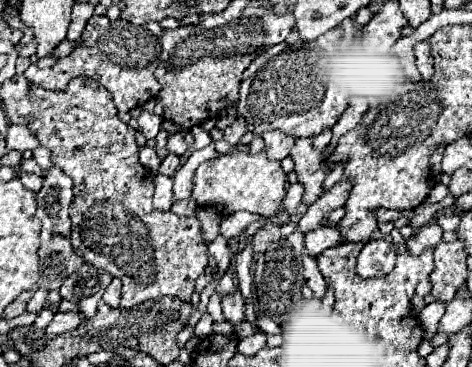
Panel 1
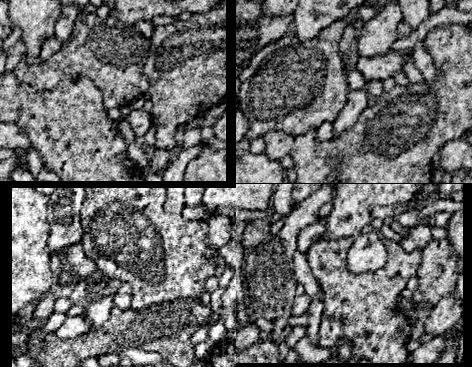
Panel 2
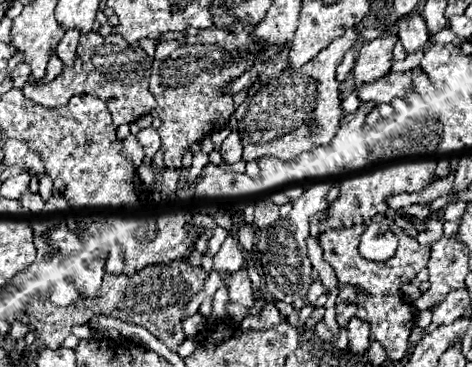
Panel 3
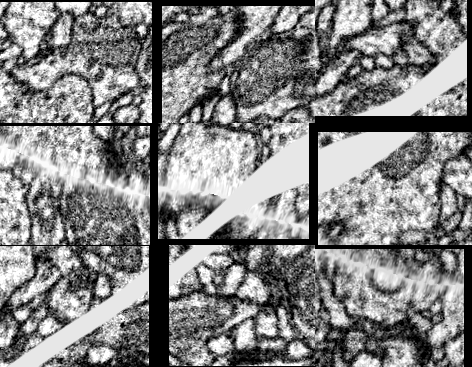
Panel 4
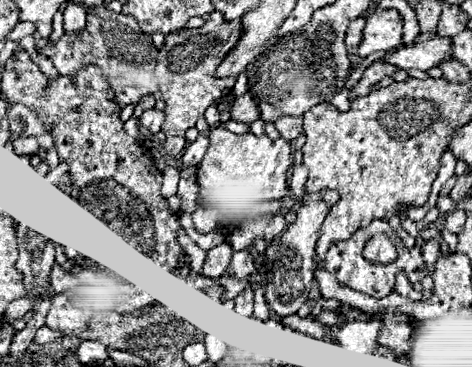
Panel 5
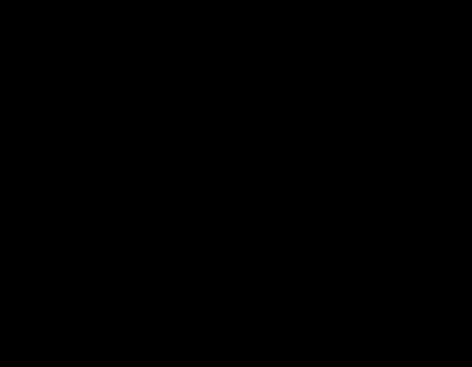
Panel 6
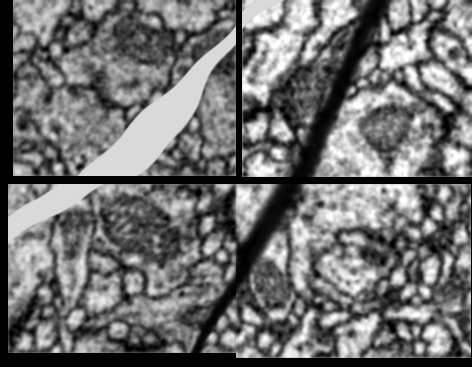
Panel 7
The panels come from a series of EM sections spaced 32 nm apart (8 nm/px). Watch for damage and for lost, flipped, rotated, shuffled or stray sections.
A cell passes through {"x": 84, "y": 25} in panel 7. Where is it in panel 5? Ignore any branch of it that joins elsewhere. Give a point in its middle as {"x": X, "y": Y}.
{"x": 74, "y": 17}

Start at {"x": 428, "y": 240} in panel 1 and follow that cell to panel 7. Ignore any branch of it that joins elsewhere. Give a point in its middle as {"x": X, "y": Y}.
{"x": 431, "y": 267}

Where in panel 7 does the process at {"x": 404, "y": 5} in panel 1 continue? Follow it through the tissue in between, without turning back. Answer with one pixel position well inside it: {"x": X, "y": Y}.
{"x": 398, "y": 11}

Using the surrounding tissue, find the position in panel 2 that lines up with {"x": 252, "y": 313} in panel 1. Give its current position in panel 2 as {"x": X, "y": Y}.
{"x": 242, "y": 309}

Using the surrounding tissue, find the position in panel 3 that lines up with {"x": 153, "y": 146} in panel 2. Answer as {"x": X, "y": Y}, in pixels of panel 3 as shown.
{"x": 164, "y": 169}

